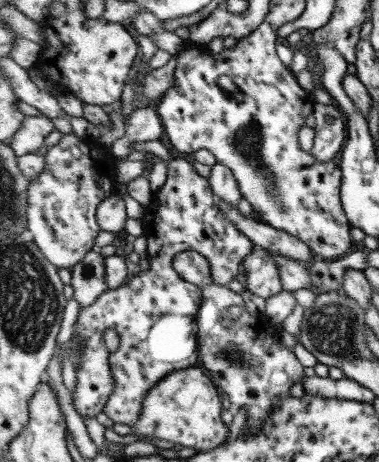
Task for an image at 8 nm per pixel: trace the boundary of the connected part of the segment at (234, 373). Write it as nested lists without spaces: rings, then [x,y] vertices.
[[[197,251],[179,253],[174,258],[174,266],[175,271],[185,281],[199,286],[203,294],[202,304],[196,317],[199,328],[200,364],[211,375],[212,381],[216,383],[216,386],[221,387],[229,396],[229,401],[235,411],[245,408],[249,412],[249,417],[247,417],[248,424],[246,424],[246,428],[242,433],[250,437],[260,435],[260,430],[265,422],[269,422],[269,416],[273,409],[284,401],[283,398],[291,394],[293,384],[297,384],[299,378],[304,375],[303,370],[305,370],[305,367],[301,365],[293,350],[283,347],[279,334],[281,329],[269,321],[266,312],[251,316],[249,312],[243,311],[237,319],[229,319],[232,309],[243,307],[243,296],[233,292],[227,285],[215,283],[213,275],[211,275],[211,270],[213,270],[212,263],[209,262],[209,259],[204,254]]]

